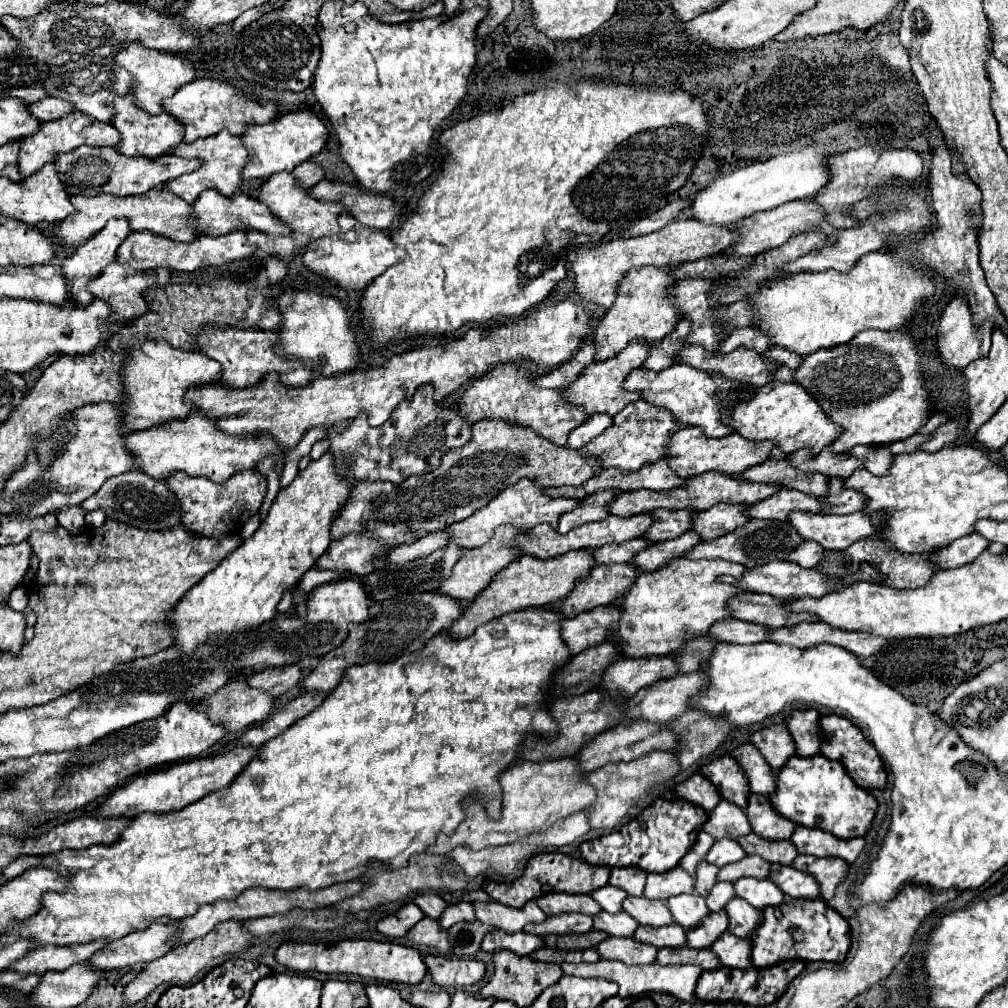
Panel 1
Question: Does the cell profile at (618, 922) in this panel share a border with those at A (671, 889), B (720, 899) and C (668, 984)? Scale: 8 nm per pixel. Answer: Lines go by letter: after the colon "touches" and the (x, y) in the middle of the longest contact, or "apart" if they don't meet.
A: apart
B: apart
C: apart

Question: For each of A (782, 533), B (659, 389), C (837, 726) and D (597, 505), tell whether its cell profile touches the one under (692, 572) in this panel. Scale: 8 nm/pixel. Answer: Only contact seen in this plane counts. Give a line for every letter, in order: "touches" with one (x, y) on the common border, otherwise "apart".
A: touches (717, 558)
B: apart
C: apart
D: apart

